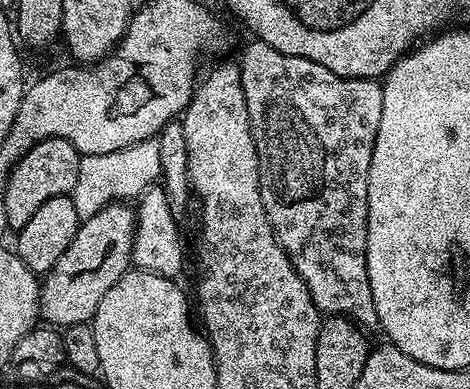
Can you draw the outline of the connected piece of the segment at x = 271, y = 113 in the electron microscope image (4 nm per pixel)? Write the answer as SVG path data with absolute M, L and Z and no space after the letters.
M252 40L252 43L245 48L244 55L238 58L238 65L242 92L246 96L246 112L250 112L252 135L258 152L262 204L266 208L266 216L274 228L276 239L282 244L298 276L302 276L321 315L349 318L361 328L379 327L380 321L378 312L374 308L374 296L370 292L370 276L366 264L366 240L368 239L368 177L370 176L370 160L374 152L374 140L378 136L378 124L382 124L383 85L374 78L343 78L330 72L330 68L322 68L322 64L314 64L314 60L283 54L278 52L278 48L270 48L270 44L259 40Z

